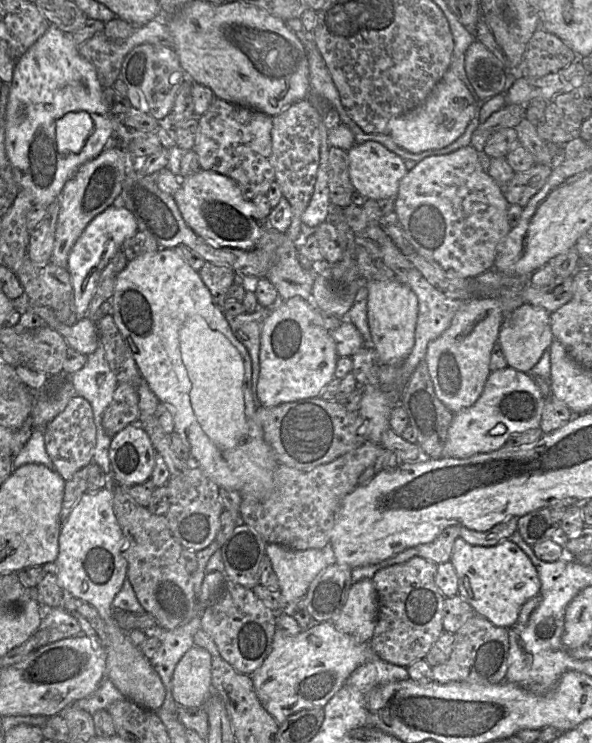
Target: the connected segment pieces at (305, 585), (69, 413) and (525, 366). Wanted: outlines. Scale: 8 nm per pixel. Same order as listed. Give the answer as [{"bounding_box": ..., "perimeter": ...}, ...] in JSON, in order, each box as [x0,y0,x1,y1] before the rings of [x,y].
[{"bounding_box":[266,543,328,616],"perimeter":[[[267,543],[266,555],[271,560],[279,581],[283,611],[292,616],[297,601],[303,598],[313,579],[328,566],[321,549],[294,550],[278,543]]]},{"bounding_box":[44,395,96,480],"perimeter":[[[75,395],[44,430],[46,451],[53,462],[55,471],[65,480],[70,480],[74,474],[93,462],[96,444],[96,427],[92,407],[85,398]]]},{"bounding_box":[498,304,554,373],"perimeter":[[[523,304],[504,318],[499,331],[498,344],[501,346],[508,367],[527,373],[538,363],[554,340],[549,314],[542,307]]]}]

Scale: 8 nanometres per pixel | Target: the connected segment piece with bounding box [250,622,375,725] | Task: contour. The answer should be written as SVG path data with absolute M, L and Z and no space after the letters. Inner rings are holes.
M333 622L317 623L297 635L288 635L276 628L270 653L250 676L260 703L281 725L290 715L300 710L324 707L350 674L374 654L369 642L357 641L351 635L338 630Z

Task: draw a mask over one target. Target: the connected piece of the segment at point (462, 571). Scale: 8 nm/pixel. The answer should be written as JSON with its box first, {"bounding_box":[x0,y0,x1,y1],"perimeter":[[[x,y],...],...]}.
{"bounding_box":[450,539,541,628],"perimeter":[[[463,539],[454,541],[450,563],[458,577],[458,595],[493,625],[511,628],[521,607],[540,592],[541,583],[537,570],[527,555],[509,539],[495,546],[472,546]]]}

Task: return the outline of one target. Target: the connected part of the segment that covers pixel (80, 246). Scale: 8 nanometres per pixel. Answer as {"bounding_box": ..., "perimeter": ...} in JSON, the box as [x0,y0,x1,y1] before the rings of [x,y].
{"bounding_box":[66,205,137,319],"perimeter":[[[111,205],[98,214],[76,240],[66,265],[71,278],[72,305],[76,319],[85,317],[102,270],[115,254],[122,250],[125,240],[135,235],[137,231],[134,215],[125,207],[117,208]]]}

